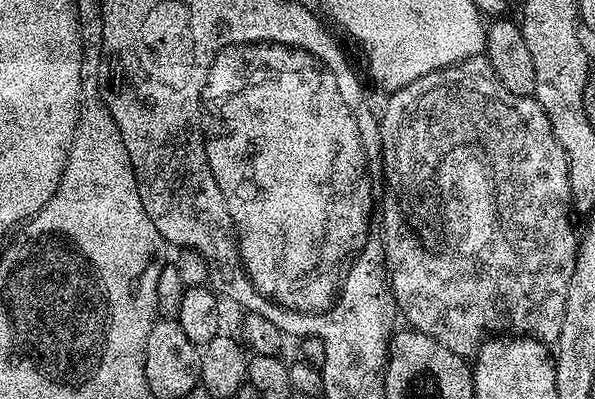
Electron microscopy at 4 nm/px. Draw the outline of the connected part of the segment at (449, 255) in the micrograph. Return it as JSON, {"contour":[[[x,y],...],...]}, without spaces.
{"contour":[[[484,55],[471,57],[469,61],[439,69],[430,75],[422,75],[422,79],[414,79],[414,83],[397,89],[387,100],[388,102],[384,105],[384,117],[382,113],[378,121],[381,147],[380,164],[382,166],[382,204],[378,209],[378,228],[384,242],[384,265],[388,268],[388,286],[392,288],[392,297],[396,301],[397,310],[402,314],[403,320],[405,317],[408,320],[405,322],[411,328],[430,335],[435,341],[442,343],[442,347],[450,347],[450,351],[454,351],[454,355],[465,359],[475,358],[476,354],[480,352],[480,346],[489,340],[490,335],[532,337],[535,341],[554,343],[562,331],[562,319],[566,315],[566,291],[570,291],[570,275],[574,275],[574,263],[578,252],[578,234],[576,235],[575,231],[572,230],[574,210],[572,208],[572,196],[570,195],[570,179],[568,178],[568,156],[566,151],[562,151],[558,139],[554,139],[554,131],[550,127],[550,119],[546,119],[546,111],[542,111],[542,107],[536,102],[535,97],[523,97],[506,91],[506,87],[502,87],[502,83],[494,75],[494,71],[490,67],[487,56]]]}

